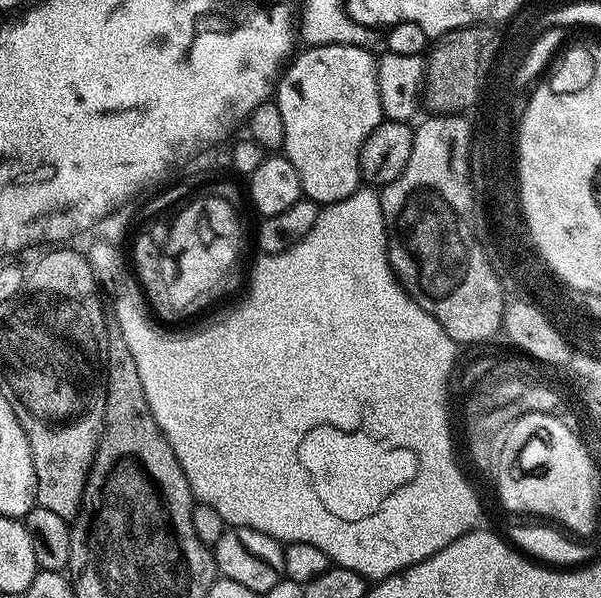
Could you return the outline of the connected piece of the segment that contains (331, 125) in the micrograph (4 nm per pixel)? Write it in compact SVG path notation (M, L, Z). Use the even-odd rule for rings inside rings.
M311 45L300 54L283 69L276 83L276 101L280 116L284 116L282 150L292 168L296 168L296 174L300 176L300 188L309 201L319 204L339 202L359 190L362 182L358 167L360 148L384 120L380 88L376 80L376 58L369 49L358 46Z

